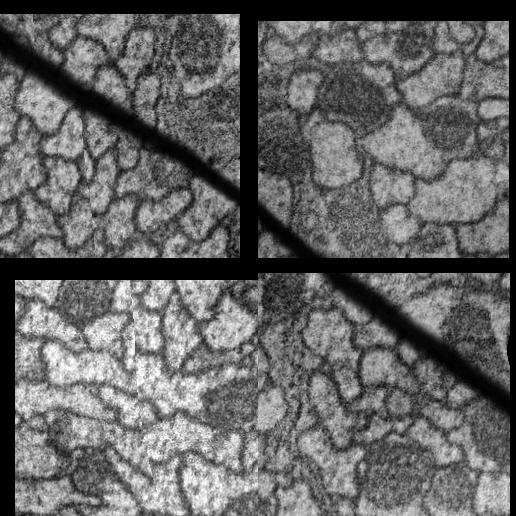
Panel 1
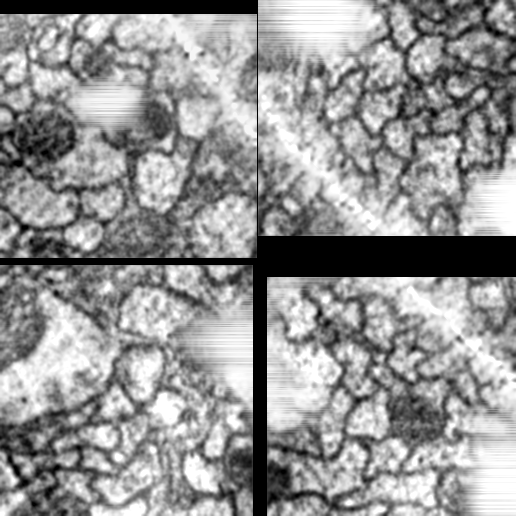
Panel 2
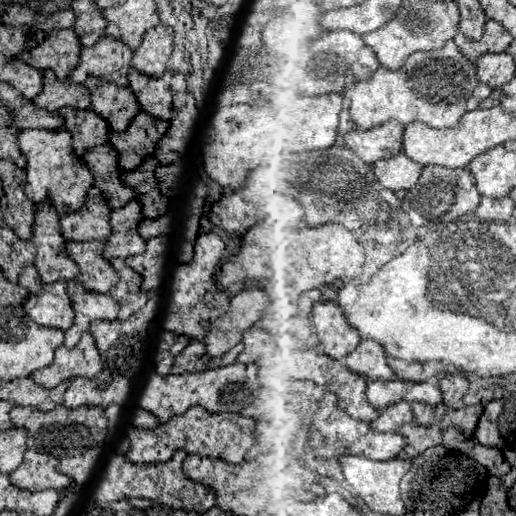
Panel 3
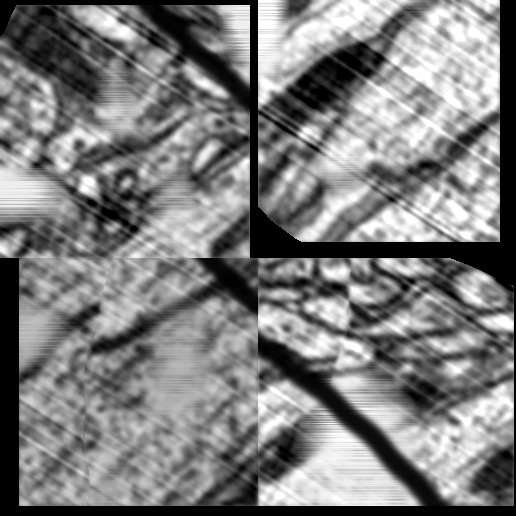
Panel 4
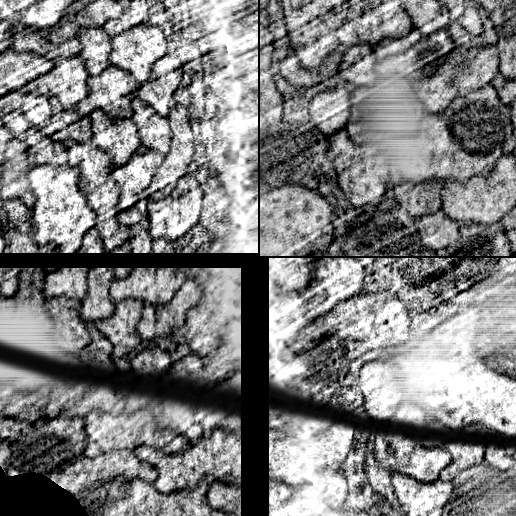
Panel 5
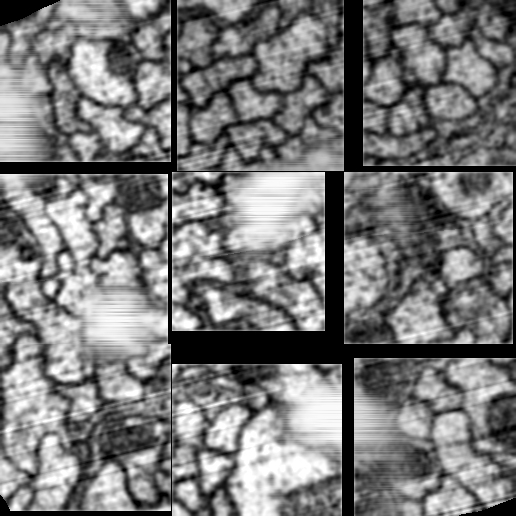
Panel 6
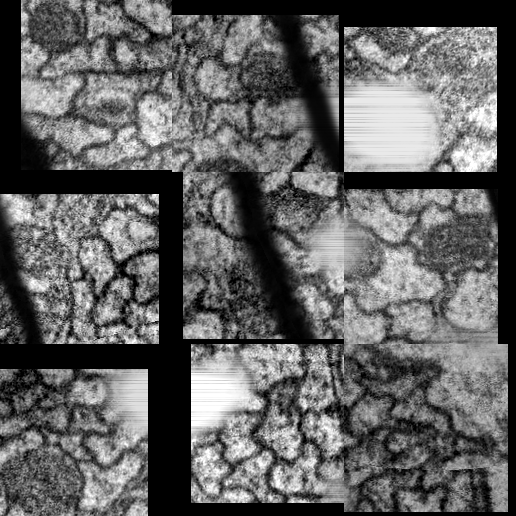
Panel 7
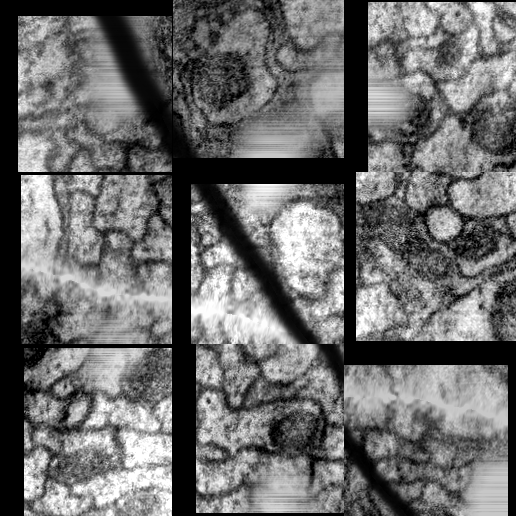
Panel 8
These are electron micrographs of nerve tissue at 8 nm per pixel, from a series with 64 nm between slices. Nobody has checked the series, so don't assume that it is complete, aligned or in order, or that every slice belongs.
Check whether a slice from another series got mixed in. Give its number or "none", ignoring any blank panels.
4

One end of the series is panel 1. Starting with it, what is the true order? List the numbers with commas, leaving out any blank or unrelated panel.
1, 7, 8, 2, 5, 3, 6

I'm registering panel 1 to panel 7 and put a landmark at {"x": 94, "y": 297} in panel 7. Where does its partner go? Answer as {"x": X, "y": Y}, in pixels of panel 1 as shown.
{"x": 132, "y": 95}

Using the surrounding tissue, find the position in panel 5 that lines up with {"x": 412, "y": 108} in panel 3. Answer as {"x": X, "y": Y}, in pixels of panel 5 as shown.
{"x": 450, "y": 157}

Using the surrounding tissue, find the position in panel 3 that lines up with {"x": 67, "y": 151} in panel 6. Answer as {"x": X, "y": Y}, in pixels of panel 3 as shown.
{"x": 77, "y": 412}

